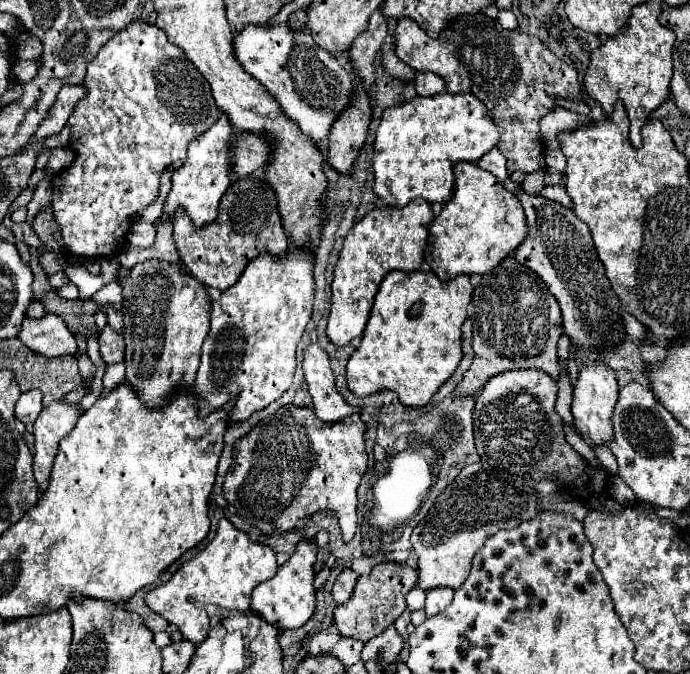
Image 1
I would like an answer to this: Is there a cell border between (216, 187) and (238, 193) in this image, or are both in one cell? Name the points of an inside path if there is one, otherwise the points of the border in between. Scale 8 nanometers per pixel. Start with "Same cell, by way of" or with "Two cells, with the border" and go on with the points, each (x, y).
Two cells, with the border (172, 221), (177, 212), (181, 211), (186, 213), (192, 220), (195, 228), (202, 228), (213, 223), (218, 216), (221, 198), (230, 188), (234, 179)

